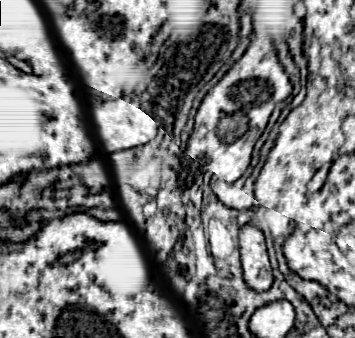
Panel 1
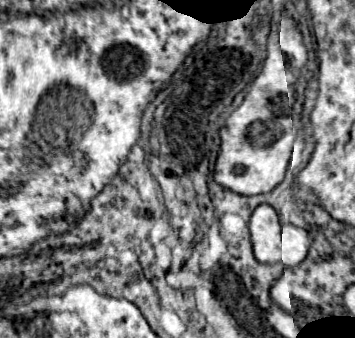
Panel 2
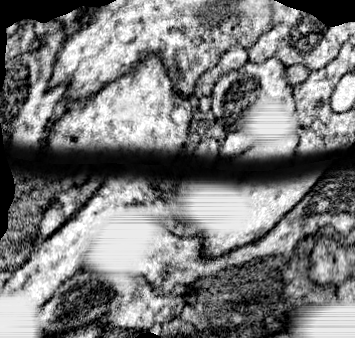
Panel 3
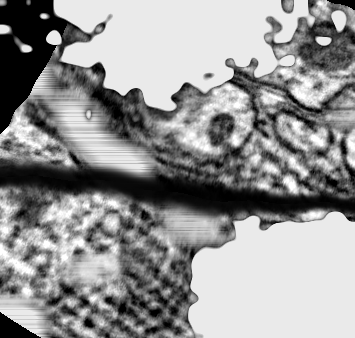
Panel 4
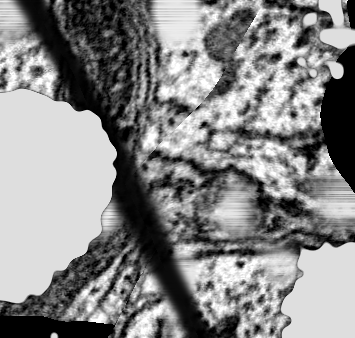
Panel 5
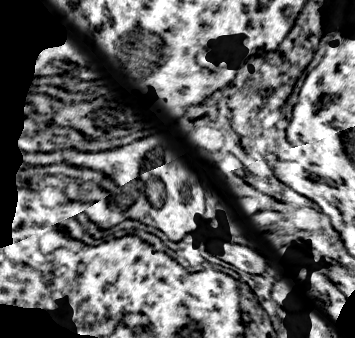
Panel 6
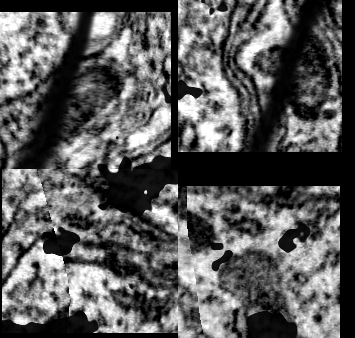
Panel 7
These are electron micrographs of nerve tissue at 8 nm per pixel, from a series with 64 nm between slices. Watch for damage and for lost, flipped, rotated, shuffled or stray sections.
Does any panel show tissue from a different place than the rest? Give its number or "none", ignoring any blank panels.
3

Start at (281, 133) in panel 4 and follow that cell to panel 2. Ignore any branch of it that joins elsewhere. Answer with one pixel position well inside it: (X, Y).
(265, 227)

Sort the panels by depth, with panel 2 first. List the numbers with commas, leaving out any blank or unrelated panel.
2, 7, 1, 6, 5, 4

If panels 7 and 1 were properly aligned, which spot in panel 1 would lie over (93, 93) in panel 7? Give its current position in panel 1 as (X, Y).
(211, 308)

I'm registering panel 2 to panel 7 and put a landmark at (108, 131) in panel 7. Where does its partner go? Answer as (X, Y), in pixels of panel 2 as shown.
(213, 330)

